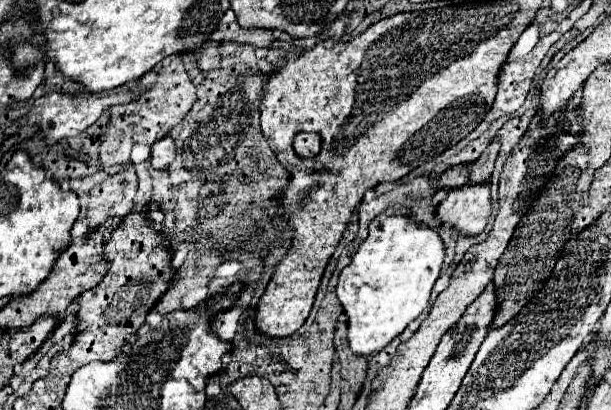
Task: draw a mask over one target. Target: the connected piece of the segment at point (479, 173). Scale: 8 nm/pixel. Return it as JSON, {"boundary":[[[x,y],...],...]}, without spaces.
{"boundary":[[[491,141],[487,149],[481,153],[481,157],[469,167],[469,183],[489,183],[497,153],[499,153],[499,141]]]}

